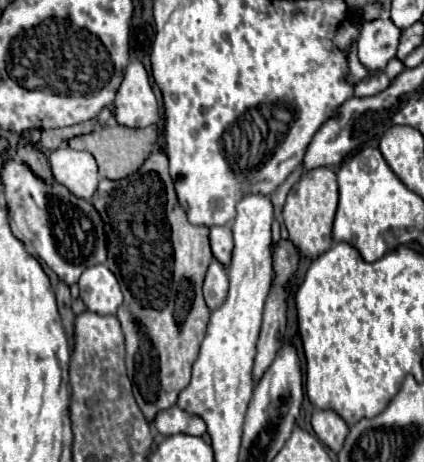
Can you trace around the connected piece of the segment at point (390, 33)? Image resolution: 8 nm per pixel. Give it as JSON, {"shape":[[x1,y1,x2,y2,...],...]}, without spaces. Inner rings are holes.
{"shape":[[379,17,373,21,365,21,361,25,361,35,357,41,359,61,369,69,383,69,397,51,401,29,391,23,391,17]]}

